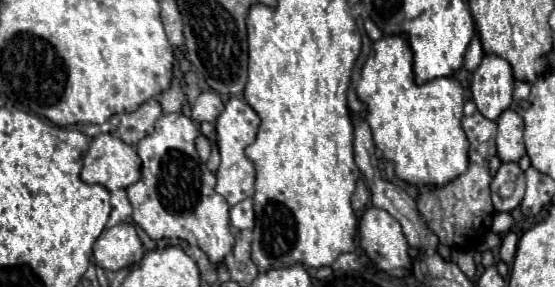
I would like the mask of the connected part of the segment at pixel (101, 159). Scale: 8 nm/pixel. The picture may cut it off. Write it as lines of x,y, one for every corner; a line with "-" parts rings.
100,133
92,139
84,155
82,181
104,185
108,191
118,191
134,185
140,179
140,157
132,145
126,145
112,133

